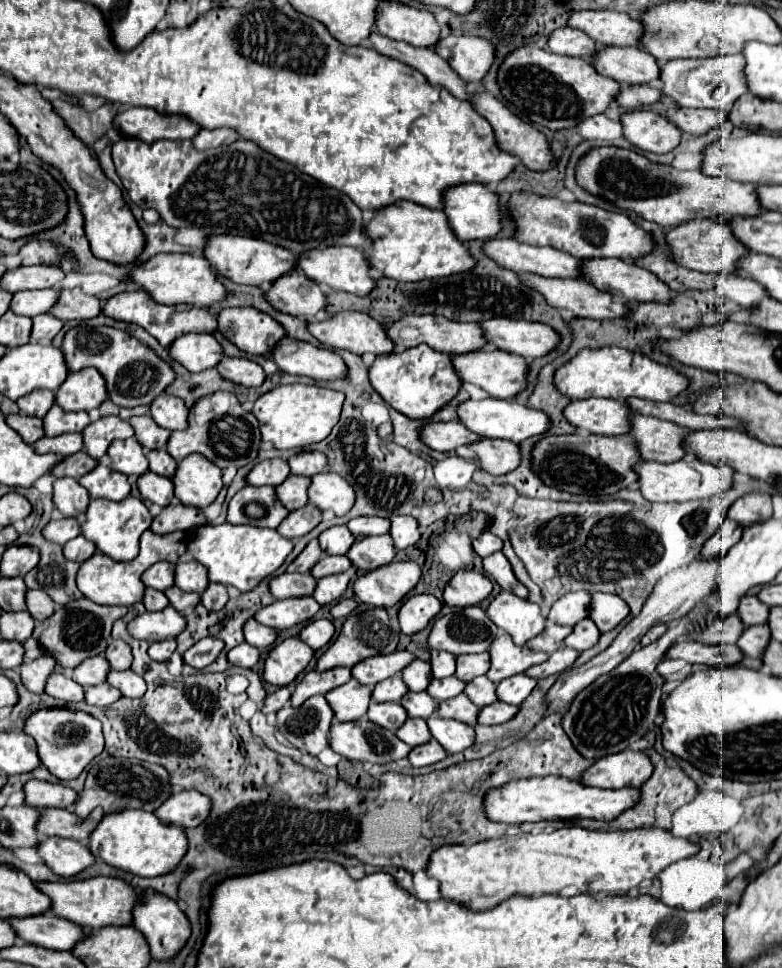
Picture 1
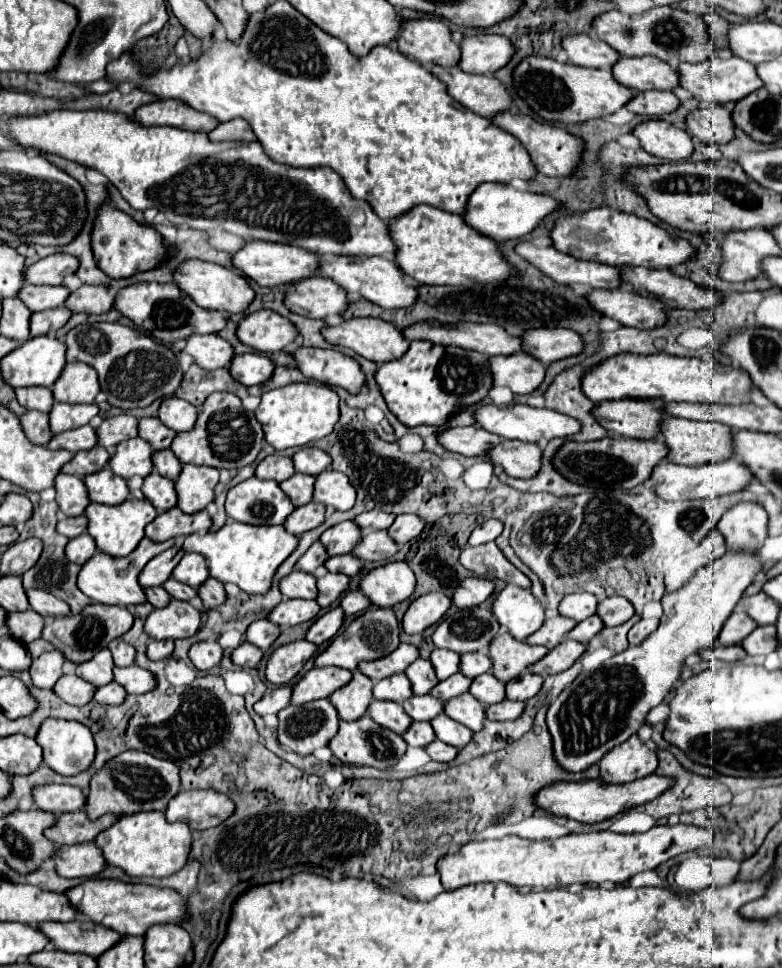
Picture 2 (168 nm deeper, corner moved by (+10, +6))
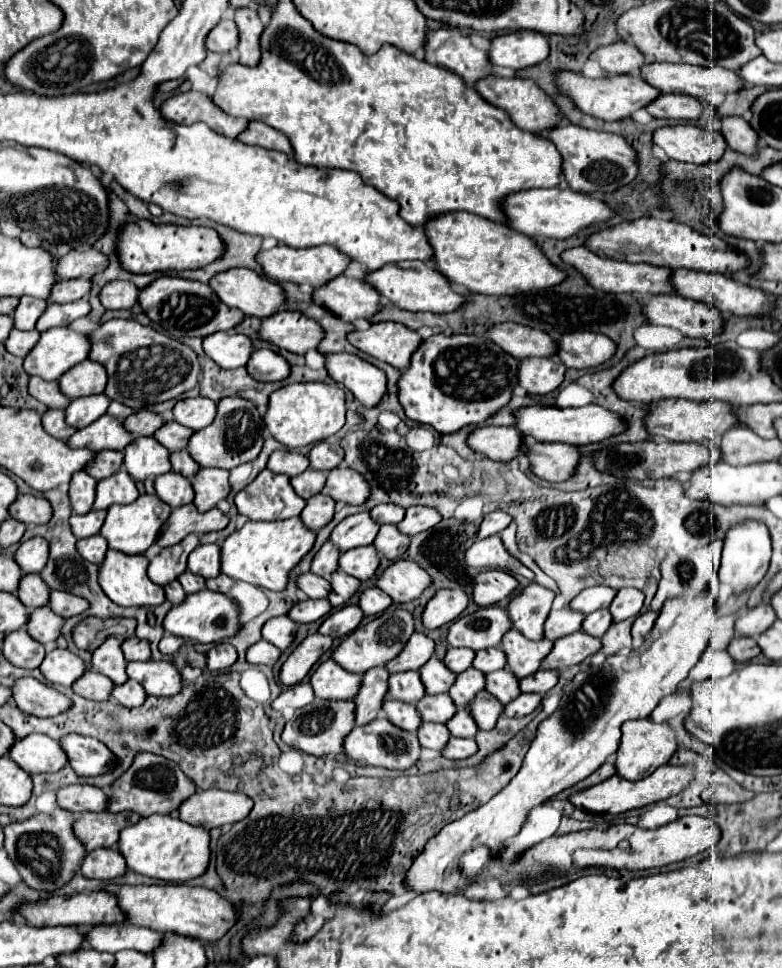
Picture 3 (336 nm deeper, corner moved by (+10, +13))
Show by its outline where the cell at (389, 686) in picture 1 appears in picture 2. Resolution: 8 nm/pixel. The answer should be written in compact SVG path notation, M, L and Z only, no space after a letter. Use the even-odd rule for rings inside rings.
M395 674L395 676L389 676L385 680L379 680L373 688L373 696L377 700L389 700L389 702L403 702L403 700L409 700L413 696L413 690L411 690L411 682L405 674Z

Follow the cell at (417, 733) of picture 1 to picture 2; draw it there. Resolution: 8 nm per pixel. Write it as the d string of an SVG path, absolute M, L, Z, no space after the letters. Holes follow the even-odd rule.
M413 722L411 728L403 734L403 740L409 746L425 748L427 744L431 744L435 740L435 732L433 732L433 728L431 728L429 722Z

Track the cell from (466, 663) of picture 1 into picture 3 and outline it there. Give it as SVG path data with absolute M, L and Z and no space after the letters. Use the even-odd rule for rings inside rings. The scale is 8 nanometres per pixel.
M497 647L483 649L483 651L475 653L473 667L479 669L481 673L491 673L491 671L503 669L503 667L505 667L505 655L503 655L501 649L497 649Z

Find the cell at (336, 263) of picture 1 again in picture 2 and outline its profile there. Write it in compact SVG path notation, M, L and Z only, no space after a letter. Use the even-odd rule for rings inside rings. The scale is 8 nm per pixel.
M341 256L335 262L321 262L319 272L325 278L331 278L335 282L339 282L341 288L347 288L347 292L359 294L365 300L379 304L381 308L409 308L411 304L415 304L415 300L419 298L419 290L417 286L409 284L409 280L405 278L403 270L397 266L395 260L385 260L381 256L373 256L373 258L351 258L351 256Z

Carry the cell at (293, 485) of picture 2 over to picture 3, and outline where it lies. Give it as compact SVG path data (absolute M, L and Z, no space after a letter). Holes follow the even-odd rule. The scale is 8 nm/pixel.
M307 469L295 477L291 477L291 487L295 489L295 493L303 499L309 499L317 493L321 493L323 485L325 485L325 479L327 479L327 473L325 471L313 471L313 469Z

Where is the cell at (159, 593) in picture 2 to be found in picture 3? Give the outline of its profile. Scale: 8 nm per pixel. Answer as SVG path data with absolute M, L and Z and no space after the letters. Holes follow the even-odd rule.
M177 581L167 583L167 585L163 587L163 591L165 591L165 599L167 599L169 603L173 603L173 605L179 605L179 603L185 599L185 593L183 593L183 589L181 589L181 585L179 585Z

